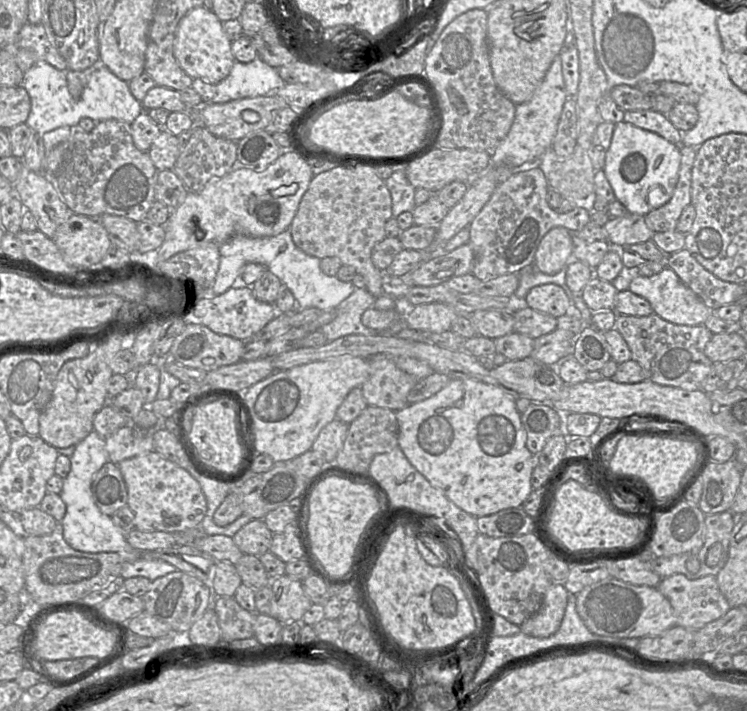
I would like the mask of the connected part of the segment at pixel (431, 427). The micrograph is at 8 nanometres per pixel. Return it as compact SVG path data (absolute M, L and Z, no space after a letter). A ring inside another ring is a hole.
M452 378L433 396L395 411L398 447L410 463L455 505L475 516L521 507L533 491L531 476L536 456L526 447L526 431L516 400L500 388L473 378Z

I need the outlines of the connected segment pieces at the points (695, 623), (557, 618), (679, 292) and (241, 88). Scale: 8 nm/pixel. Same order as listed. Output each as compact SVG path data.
M673 574L662 578L657 588L668 599L673 608L675 625L691 630L698 630L719 619L731 608L727 599L721 593L715 576L690 580L683 574Z
M552 583L540 608L520 625L521 632L538 638L554 634L563 620L568 598L569 593L563 583Z
M668 266L652 276L641 276L633 273L628 290L646 299L655 314L676 325L703 325L712 315L712 309L707 307L690 288L683 284Z
M260 57L249 63L234 62L229 75L216 85L213 103L276 94L286 82L276 68L268 65Z

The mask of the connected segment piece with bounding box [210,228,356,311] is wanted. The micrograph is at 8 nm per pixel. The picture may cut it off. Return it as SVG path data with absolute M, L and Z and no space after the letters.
M289 228L277 236L270 237L234 235L220 244L220 265L210 295L221 295L232 288L247 263L260 263L275 274L293 293L297 309L334 310L356 289L352 282L343 282L336 276L327 276L321 269L321 259L308 255L298 248Z

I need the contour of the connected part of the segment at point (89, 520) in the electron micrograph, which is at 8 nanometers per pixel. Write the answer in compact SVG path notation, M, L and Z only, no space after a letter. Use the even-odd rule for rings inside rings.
M92 431L86 438L75 446L70 456L71 469L63 480L63 488L59 494L66 505L66 513L61 521L64 540L76 551L85 553L118 553L123 560L120 576L128 579L136 576L148 578L154 581L159 577L175 572L178 569L159 559L140 558L141 553L150 551L139 551L134 549L127 541L126 533L119 529L111 517L103 514L93 500L92 483L94 476L101 467L109 461L106 451L105 439Z

